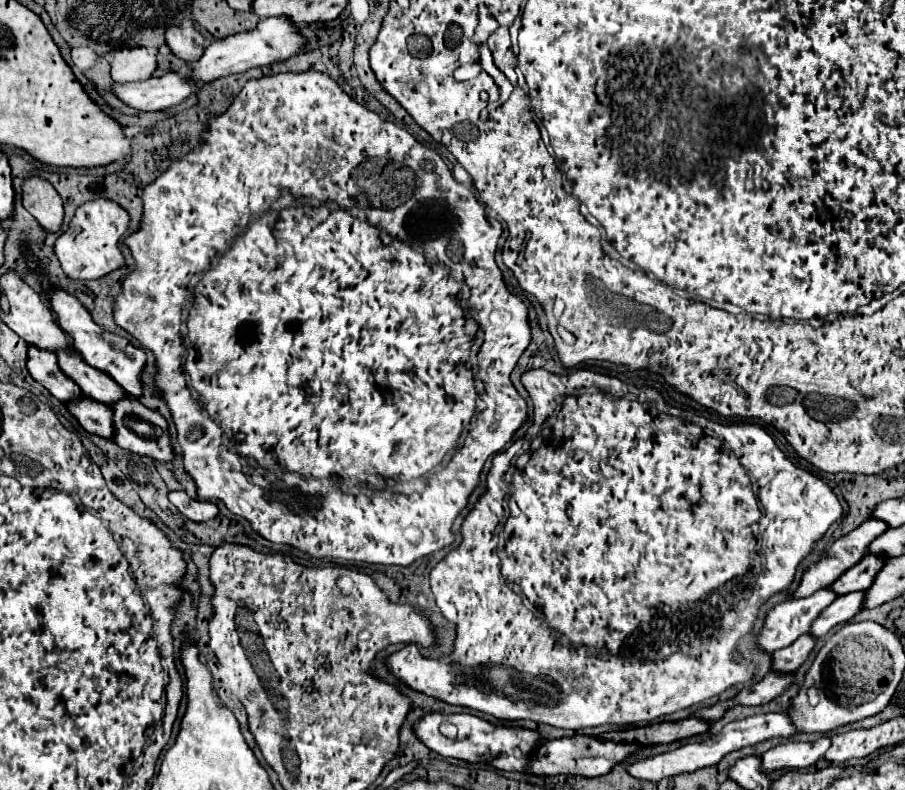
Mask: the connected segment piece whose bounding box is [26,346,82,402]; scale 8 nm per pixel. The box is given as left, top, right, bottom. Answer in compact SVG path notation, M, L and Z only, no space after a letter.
M28 346L26 368L28 368L28 374L60 402L76 400L82 396L80 388L64 372L60 372L56 356L52 352L40 350L36 346Z

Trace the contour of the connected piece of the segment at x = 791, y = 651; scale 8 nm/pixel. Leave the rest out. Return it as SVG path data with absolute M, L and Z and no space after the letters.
M804 634L800 636L792 646L788 648L782 648L782 650L776 650L772 654L772 670L774 672L796 672L796 668L808 658L808 654L812 652L814 648L814 636L810 634Z

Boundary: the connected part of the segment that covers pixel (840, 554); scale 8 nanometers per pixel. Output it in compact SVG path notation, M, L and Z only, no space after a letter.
M866 520L848 536L836 540L820 558L820 562L806 568L798 588L792 592L792 598L804 598L820 588L828 588L838 576L842 576L848 568L864 558L870 542L886 532L886 528L888 526L884 526L880 520Z

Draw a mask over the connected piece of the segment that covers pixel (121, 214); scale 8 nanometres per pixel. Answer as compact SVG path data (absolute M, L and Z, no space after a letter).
M98 198L78 206L68 230L60 234L54 242L54 254L62 264L68 278L74 280L96 280L122 266L124 258L120 254L120 240L128 234L128 212L116 202Z

